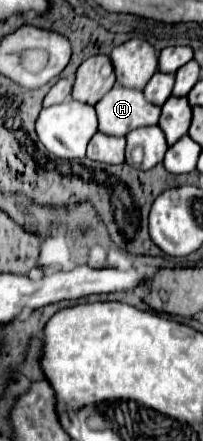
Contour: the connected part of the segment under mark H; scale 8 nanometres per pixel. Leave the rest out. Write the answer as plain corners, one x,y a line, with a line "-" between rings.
115,85
97,105
99,131
105,135
127,135
129,131
145,125
157,125
159,107
149,103
143,91
125,89

